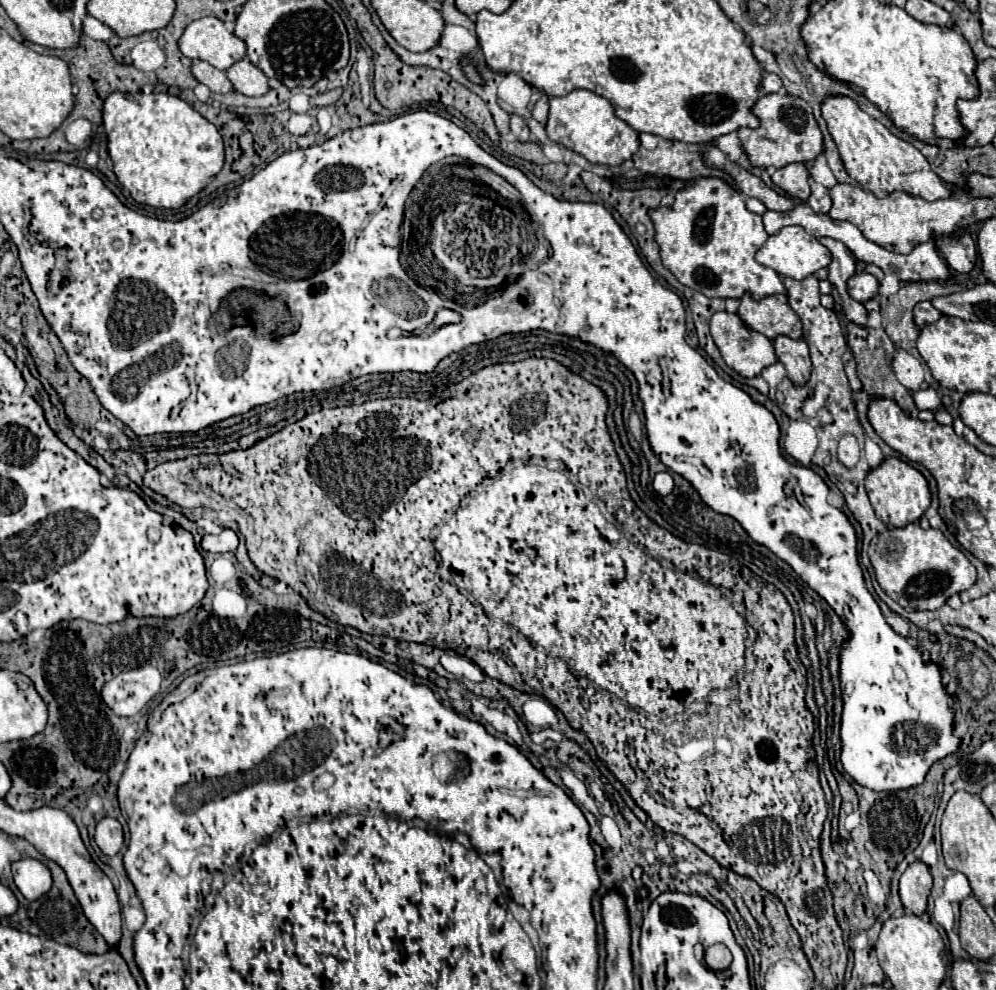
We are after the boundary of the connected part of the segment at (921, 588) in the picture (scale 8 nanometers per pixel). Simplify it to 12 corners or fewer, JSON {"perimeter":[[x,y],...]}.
{"perimeter":[[918,522],[868,548],[880,588],[906,610],[938,610],[976,568]]}

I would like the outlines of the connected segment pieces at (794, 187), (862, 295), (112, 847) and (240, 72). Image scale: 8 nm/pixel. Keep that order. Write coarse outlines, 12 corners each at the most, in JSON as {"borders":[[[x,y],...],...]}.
{"borders":[[[804,162],[778,168],[772,182],[800,200],[810,196]],[[854,274],[848,292],[858,302],[878,294],[878,280],[868,274]],[[114,818],[96,826],[94,840],[106,856],[114,856],[122,844],[122,826]],[[248,58],[226,70],[234,90],[264,96],[270,90],[266,74]]]}

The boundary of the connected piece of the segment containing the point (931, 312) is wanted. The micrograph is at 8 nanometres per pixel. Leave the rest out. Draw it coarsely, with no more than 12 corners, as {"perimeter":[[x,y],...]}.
{"perimeter":[[918,302],[914,322],[920,328],[934,324],[942,312],[930,302]]}

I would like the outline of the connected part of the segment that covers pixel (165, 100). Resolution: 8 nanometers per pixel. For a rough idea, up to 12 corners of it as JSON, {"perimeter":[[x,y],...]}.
{"perimeter":[[114,92],[104,128],[138,204],[182,208],[224,168],[178,96]]}

